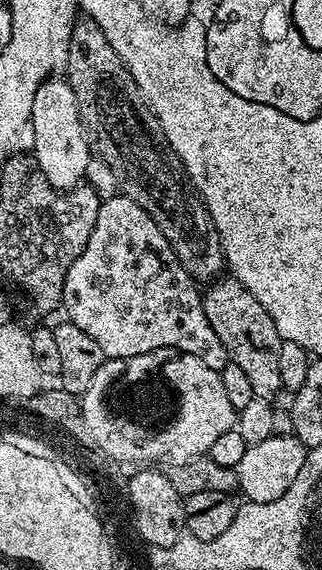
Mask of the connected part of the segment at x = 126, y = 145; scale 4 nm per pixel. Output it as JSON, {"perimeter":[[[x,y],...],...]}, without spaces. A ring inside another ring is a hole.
{"perimeter":[[[86,17],[80,18],[75,28],[71,30],[65,78],[67,84],[74,89],[76,97],[79,98],[79,116],[92,152],[98,158],[99,155],[103,158],[104,165],[111,170],[112,177],[119,182],[118,190],[128,195],[133,201],[137,201],[137,205],[141,205],[141,209],[145,209],[145,213],[149,213],[149,217],[157,221],[157,229],[165,233],[177,261],[181,261],[181,265],[191,274],[192,279],[218,280],[224,274],[225,260],[221,237],[217,233],[209,209],[203,204],[203,198],[199,196],[195,186],[191,184],[191,178],[187,176],[187,170],[183,168],[183,162],[167,144],[167,138],[163,135],[154,111],[147,106],[146,102],[135,103],[135,99],[140,98],[139,86],[129,73],[126,64],[121,61],[117,49],[109,45],[105,33],[101,33],[98,25]]]}

